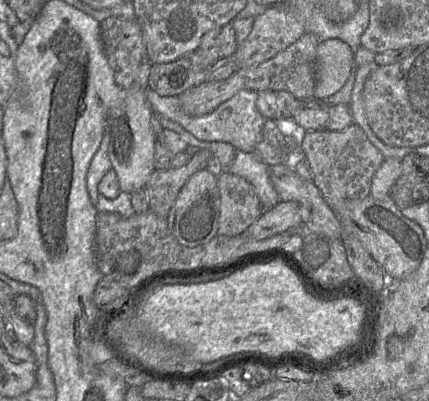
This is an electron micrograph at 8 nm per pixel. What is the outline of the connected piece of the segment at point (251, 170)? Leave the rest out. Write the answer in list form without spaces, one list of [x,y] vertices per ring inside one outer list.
[[[236,150],[228,171],[246,179],[253,186],[263,212],[274,208],[281,202],[270,180],[268,169],[269,166],[255,152]]]

